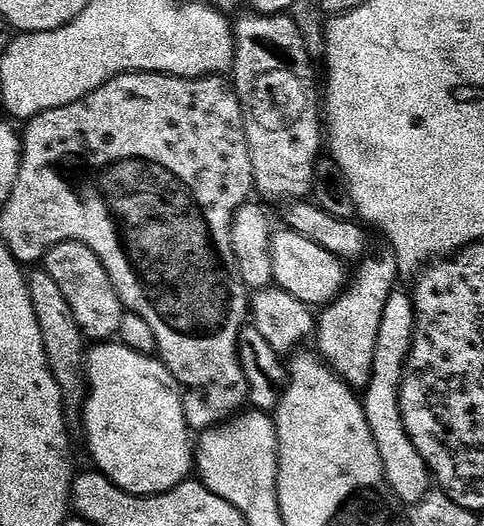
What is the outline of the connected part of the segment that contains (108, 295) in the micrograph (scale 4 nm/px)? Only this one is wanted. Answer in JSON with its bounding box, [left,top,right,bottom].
[45,242,125,340]

